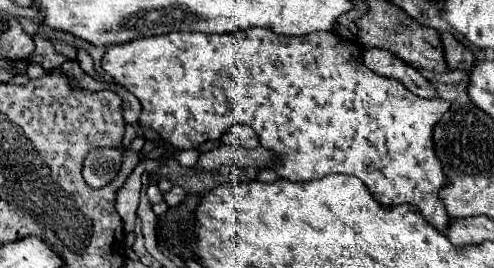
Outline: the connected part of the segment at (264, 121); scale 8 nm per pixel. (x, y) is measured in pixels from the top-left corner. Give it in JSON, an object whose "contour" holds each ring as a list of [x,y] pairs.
{"contour":[[[253,27],[247,31],[235,31],[235,33],[223,33],[223,35],[203,35],[203,33],[167,33],[167,35],[157,35],[157,37],[145,37],[145,39],[137,39],[125,45],[113,45],[105,57],[103,57],[103,69],[107,75],[111,75],[119,85],[123,85],[125,89],[129,89],[143,105],[141,117],[139,117],[139,125],[145,129],[153,129],[159,133],[159,137],[169,143],[175,151],[183,151],[183,149],[195,149],[205,141],[217,141],[225,129],[229,129],[231,125],[243,123],[255,129],[255,133],[259,135],[259,141],[265,149],[275,151],[277,155],[283,155],[277,159],[277,165],[273,167],[281,177],[289,179],[289,181],[313,181],[313,179],[321,179],[325,175],[331,173],[345,173],[345,175],[355,175],[357,179],[361,179],[367,189],[371,191],[371,195],[385,207],[389,205],[401,205],[401,203],[409,203],[415,205],[421,215],[425,217],[425,221],[429,221],[435,229],[443,231],[449,225],[449,215],[443,207],[443,203],[437,197],[439,187],[445,183],[445,175],[441,171],[441,163],[435,157],[433,151],[433,125],[437,123],[437,119],[449,109],[449,101],[443,99],[421,99],[413,93],[409,93],[409,89],[405,89],[405,85],[401,85],[399,81],[393,81],[389,77],[381,77],[377,73],[373,73],[371,69],[367,69],[361,61],[363,55],[363,47],[357,47],[355,43],[341,39],[335,33],[309,33],[305,37],[289,37],[289,35],[279,35],[273,33],[269,29],[261,29],[261,27]]]}

